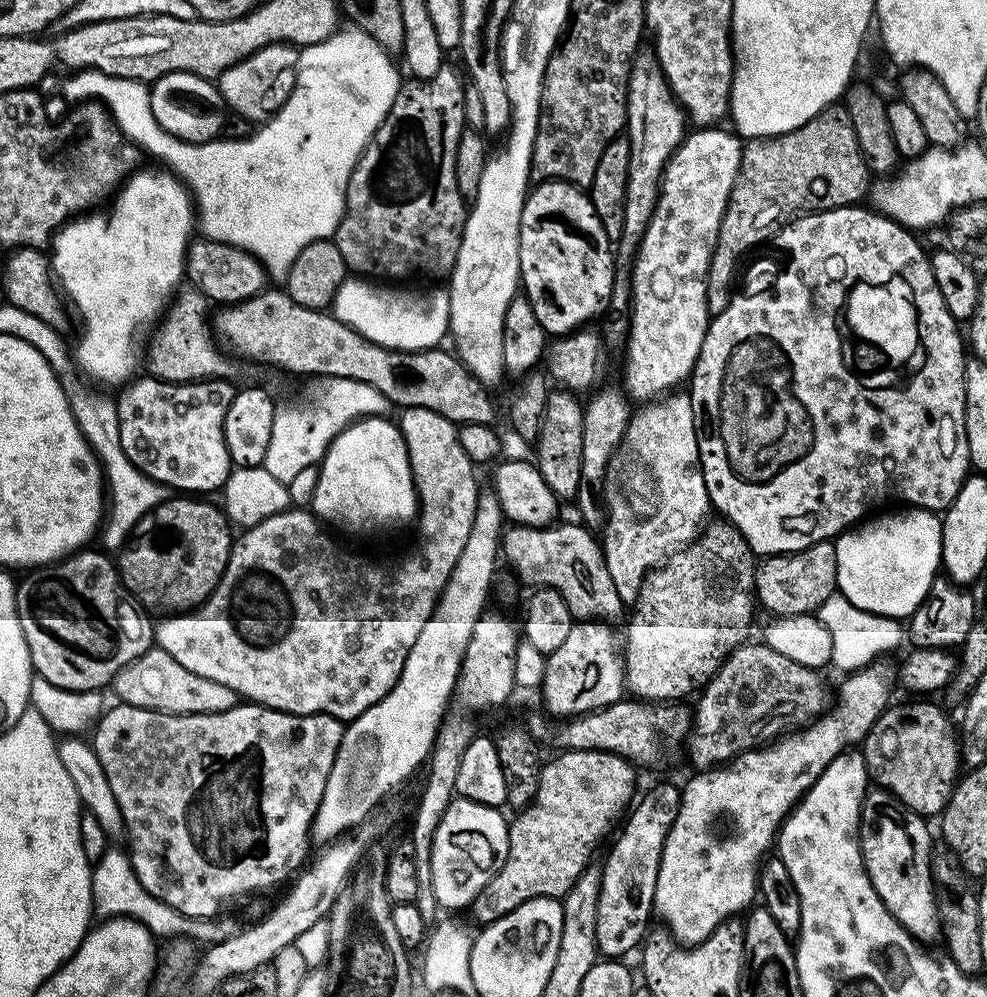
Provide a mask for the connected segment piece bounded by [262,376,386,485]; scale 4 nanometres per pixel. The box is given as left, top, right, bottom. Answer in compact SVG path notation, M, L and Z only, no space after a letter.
M350 378L321 379L308 400L308 408L292 404L289 408L277 407L274 430L270 434L270 446L266 450L263 468L270 470L278 482L289 485L301 471L319 465L332 439L348 425L369 416L383 417L386 401L384 395L368 384Z

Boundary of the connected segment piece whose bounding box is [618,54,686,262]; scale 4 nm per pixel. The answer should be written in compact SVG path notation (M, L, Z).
M637 55L632 76L628 79L628 123L626 135L630 142L630 174L626 182L626 218L624 234L618 241L618 256L631 261L640 247L640 237L655 212L660 194L661 176L668 160L678 150L686 137L686 117L676 103L659 64L651 55Z

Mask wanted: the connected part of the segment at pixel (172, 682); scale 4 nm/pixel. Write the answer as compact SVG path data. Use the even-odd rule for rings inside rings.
M155 646L134 662L130 662L130 666L123 668L113 678L110 688L111 691L116 691L115 699L119 703L179 716L218 714L235 708L238 703L237 694L230 690L230 686L210 682L210 678L202 678L202 674L190 674L186 666L182 666L174 658L170 658L170 654Z

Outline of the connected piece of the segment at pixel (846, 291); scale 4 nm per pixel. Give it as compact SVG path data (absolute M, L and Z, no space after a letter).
M892 274L882 282L870 280L854 280L854 282L840 282L842 298L832 316L830 324L842 324L844 336L850 336L852 344L864 352L868 358L876 362L876 366L884 370L906 370L908 362L912 360L912 352L928 352L920 334L926 332L920 326L920 314L916 308L916 298L912 292L912 284L902 274Z

